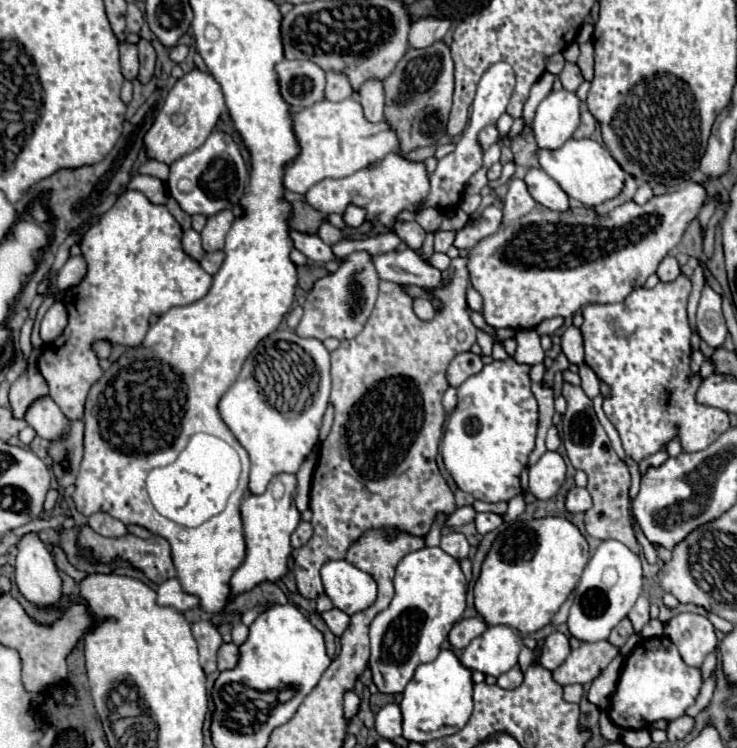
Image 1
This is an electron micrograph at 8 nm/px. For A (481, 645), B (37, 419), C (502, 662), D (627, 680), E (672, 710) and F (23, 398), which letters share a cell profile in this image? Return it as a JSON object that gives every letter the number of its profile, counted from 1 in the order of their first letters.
{"A":1,"B":2,"C":1,"D":3,"E":3,"F":4}

